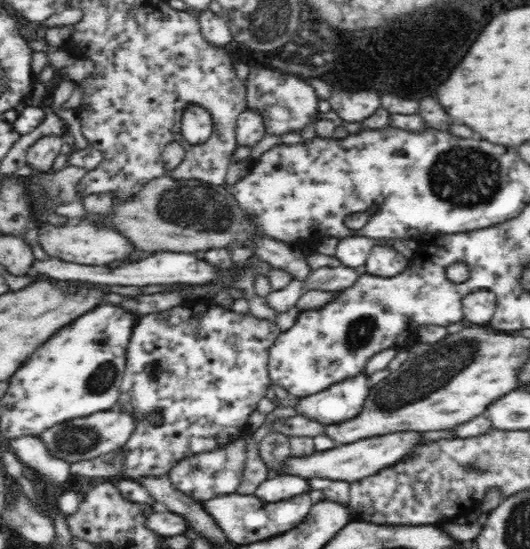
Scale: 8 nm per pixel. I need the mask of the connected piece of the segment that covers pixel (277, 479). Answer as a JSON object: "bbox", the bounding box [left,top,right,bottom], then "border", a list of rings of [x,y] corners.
{"bbox":[253,474,310,503],"border":[[[271,474],[262,482],[253,494],[265,503],[273,503],[285,498],[297,497],[298,494],[310,492],[308,481],[296,474]]]}

